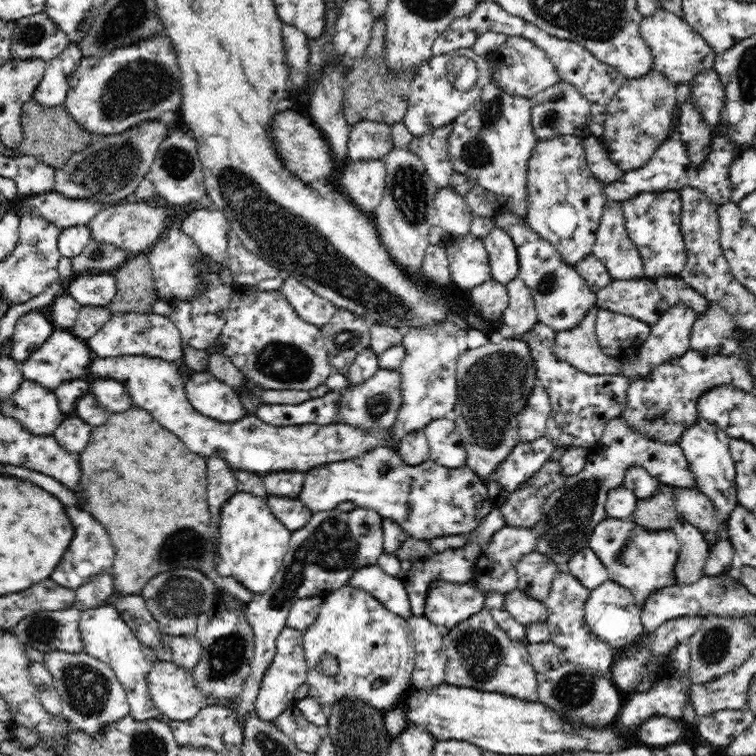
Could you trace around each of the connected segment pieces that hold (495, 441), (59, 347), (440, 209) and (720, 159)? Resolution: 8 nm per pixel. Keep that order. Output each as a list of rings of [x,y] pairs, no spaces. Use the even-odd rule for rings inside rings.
[[[502,339],[499,343],[488,341],[481,347],[465,350],[457,358],[457,379],[456,404],[451,417],[464,441],[464,450],[467,450],[466,466],[474,469],[476,475],[488,486],[496,467],[512,454],[513,447],[520,442],[518,414],[526,406],[530,394],[534,392],[534,386],[538,383],[528,341]]]
[[[55,329],[42,346],[20,363],[19,369],[25,379],[54,390],[62,381],[89,379],[87,368],[91,363],[91,357],[86,342],[74,336],[70,329]]]
[[[450,186],[437,190],[434,206],[439,226],[455,237],[470,233],[474,212],[468,203]]]
[[[721,124],[712,126],[711,152],[702,166],[694,167],[688,159],[688,147],[679,139],[668,138],[642,168],[626,171],[614,182],[605,184],[603,192],[608,200],[623,203],[625,200],[634,198],[642,193],[655,193],[656,191],[681,190],[684,186],[690,186],[703,193],[717,205],[723,205],[731,201],[729,170],[731,164],[739,154],[732,141],[728,141]]]

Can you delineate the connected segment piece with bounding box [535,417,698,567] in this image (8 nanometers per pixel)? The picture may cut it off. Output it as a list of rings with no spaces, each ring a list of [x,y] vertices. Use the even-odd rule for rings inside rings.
[[[621,417],[612,418],[604,428],[604,434],[587,451],[584,470],[567,478],[567,484],[546,498],[541,508],[537,552],[544,554],[558,567],[563,567],[580,550],[588,547],[594,528],[607,518],[605,505],[610,491],[623,487],[626,470],[630,466],[642,466],[650,475],[671,488],[698,488],[687,458],[679,444],[653,442],[641,432],[630,428]]]

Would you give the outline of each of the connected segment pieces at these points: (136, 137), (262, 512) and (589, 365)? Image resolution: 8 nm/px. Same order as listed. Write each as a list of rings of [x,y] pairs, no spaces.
[[[160,120],[145,121],[120,134],[99,137],[85,150],[72,154],[64,166],[55,169],[54,191],[68,198],[91,198],[98,202],[114,202],[130,196],[148,177],[167,130]]]
[[[237,491],[223,505],[217,541],[219,566],[216,574],[234,577],[250,592],[266,592],[289,552],[291,531],[274,516],[266,497]]]
[[[596,308],[590,310],[576,328],[557,333],[555,354],[564,363],[571,364],[586,374],[618,375],[625,359],[616,359],[606,354],[597,343],[596,313]]]

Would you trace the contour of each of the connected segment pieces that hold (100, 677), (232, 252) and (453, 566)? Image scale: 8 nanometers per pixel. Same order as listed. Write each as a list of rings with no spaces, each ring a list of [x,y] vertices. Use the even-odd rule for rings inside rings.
[[[49,650],[43,655],[43,662],[53,676],[57,693],[60,694],[60,716],[73,728],[96,738],[102,734],[102,730],[108,724],[118,722],[120,718],[129,715],[130,705],[128,705],[126,689],[116,679],[110,665],[84,651],[68,653],[62,650]]]
[[[228,232],[226,267],[234,275],[234,284],[258,287],[263,292],[280,290],[285,274],[260,256],[244,248],[234,232]]]
[[[494,507],[482,520],[479,528],[470,533],[469,543],[466,544],[466,548],[444,550],[440,553],[434,553],[432,558],[428,558],[428,560],[421,563],[413,564],[412,568],[410,568],[402,578],[402,581],[404,581],[404,589],[406,589],[408,599],[410,599],[410,605],[412,605],[412,614],[416,616],[424,615],[426,598],[428,598],[428,590],[430,590],[430,584],[432,584],[432,582],[436,582],[436,580],[455,582],[456,584],[474,582],[478,563],[484,549],[493,539],[493,535],[496,534],[496,532],[499,532],[502,528],[505,528],[505,526],[501,510]]]

